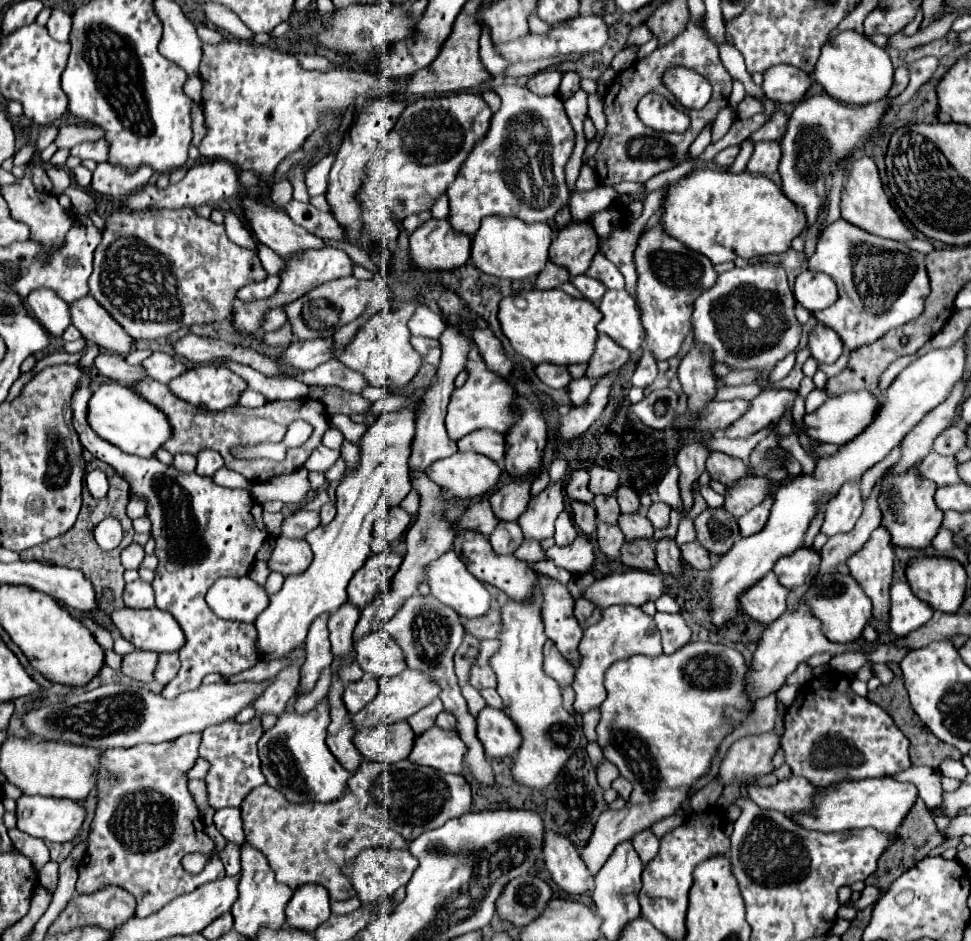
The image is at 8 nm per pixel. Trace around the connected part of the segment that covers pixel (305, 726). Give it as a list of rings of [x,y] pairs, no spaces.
[[[320,700],[318,706],[306,716],[298,716],[294,710],[284,712],[278,718],[276,726],[264,732],[258,742],[262,772],[266,776],[268,786],[284,792],[284,796],[296,804],[304,802],[328,804],[330,800],[340,800],[340,794],[346,792],[350,772],[344,772],[344,768],[328,750],[324,742],[326,726],[328,726],[328,708],[326,702]]]

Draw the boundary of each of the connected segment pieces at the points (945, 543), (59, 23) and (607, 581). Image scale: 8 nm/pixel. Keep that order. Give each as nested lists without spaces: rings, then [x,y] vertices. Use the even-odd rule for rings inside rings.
[[[940,528],[940,532],[936,534],[936,538],[932,540],[932,546],[936,548],[936,550],[940,550],[940,552],[946,552],[946,550],[950,550],[952,548],[952,532],[948,532],[946,528]]]
[[[54,8],[46,28],[48,28],[48,34],[58,40],[58,42],[68,42],[68,36],[70,36],[70,26],[72,26],[72,18],[70,14],[62,12],[60,8]]]
[[[628,570],[596,580],[584,592],[584,596],[592,596],[592,602],[600,608],[608,608],[612,604],[642,606],[646,602],[656,602],[664,590],[666,586],[660,574],[646,570]]]

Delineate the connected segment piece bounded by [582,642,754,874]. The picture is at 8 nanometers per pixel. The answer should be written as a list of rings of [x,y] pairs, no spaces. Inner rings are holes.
[[[688,642],[670,656],[632,656],[608,668],[604,680],[608,696],[600,706],[602,720],[596,728],[598,744],[606,760],[618,768],[620,776],[632,782],[634,790],[622,810],[606,810],[600,814],[592,838],[582,850],[582,858],[592,874],[604,866],[604,860],[608,860],[620,840],[630,840],[640,830],[652,828],[652,824],[676,814],[686,802],[692,786],[710,772],[712,758],[718,754],[722,740],[742,724],[742,720],[726,716],[726,708],[736,708],[746,714],[746,718],[754,712],[754,702],[746,684],[750,670],[750,664],[738,650],[714,642]]]

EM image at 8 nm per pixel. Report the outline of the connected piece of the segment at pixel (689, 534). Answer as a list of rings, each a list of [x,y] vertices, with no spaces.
[[[682,520],[676,532],[676,542],[684,544],[684,542],[696,542],[696,532],[692,526],[692,520]]]

